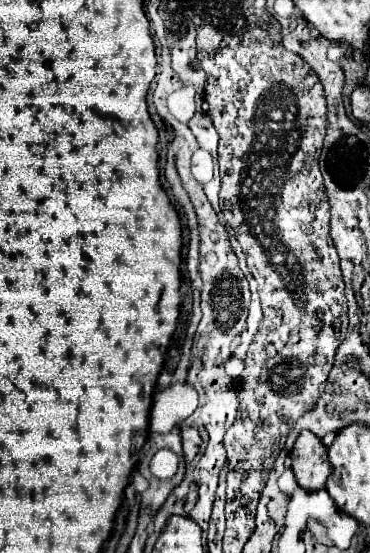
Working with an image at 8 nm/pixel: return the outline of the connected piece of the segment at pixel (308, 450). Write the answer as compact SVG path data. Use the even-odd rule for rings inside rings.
M301 431L295 447L291 451L291 469L301 489L305 491L319 491L325 489L325 481L331 475L333 467L327 461L325 445L311 433Z

